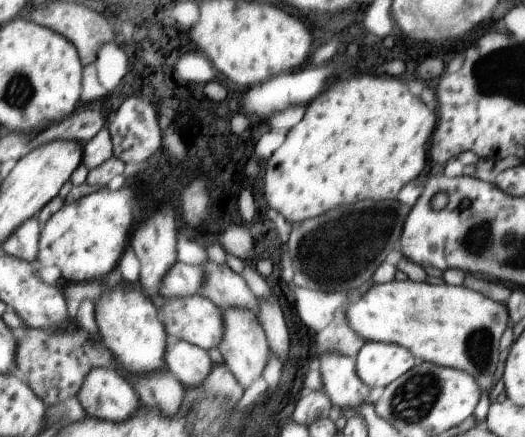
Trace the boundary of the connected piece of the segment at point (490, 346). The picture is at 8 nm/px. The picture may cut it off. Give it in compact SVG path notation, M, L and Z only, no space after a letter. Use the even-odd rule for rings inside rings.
M414 280L387 281L386 283L373 284L373 286L346 307L346 319L350 327L354 329L366 342L396 343L405 347L413 354L416 361L427 361L438 364L440 367L449 367L465 371L474 379L480 381L481 399L474 410L476 421L485 421L488 411L488 399L486 391L492 387L493 374L498 365L498 339L506 329L506 307L502 303L496 303L489 296L472 289L450 284L432 285L426 282Z

